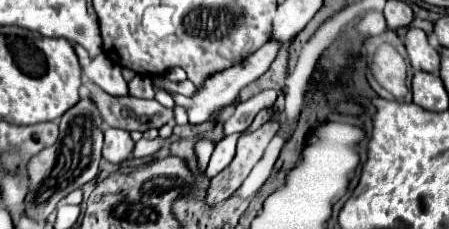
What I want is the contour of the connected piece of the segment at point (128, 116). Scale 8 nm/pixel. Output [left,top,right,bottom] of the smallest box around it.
[84,81,172,131]

